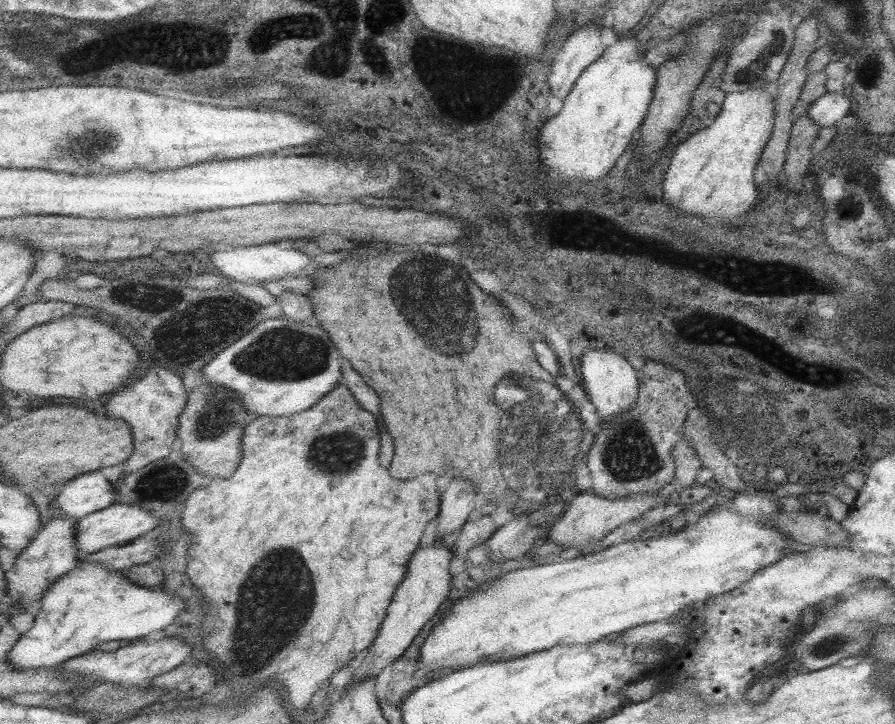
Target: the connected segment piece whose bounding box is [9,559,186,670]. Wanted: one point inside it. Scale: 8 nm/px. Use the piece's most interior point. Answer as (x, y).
(91, 604)

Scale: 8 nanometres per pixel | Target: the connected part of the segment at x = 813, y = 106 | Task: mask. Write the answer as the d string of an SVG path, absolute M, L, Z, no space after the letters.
M823 93L809 103L807 116L821 128L831 128L842 116L849 114L849 100L843 93Z

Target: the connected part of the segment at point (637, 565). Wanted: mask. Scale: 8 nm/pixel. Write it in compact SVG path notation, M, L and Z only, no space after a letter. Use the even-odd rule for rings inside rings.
M752 485L749 488L745 488L742 491L733 493L731 499L718 499L710 510L699 517L695 526L691 526L689 530L691 532L679 531L678 533L647 533L641 539L641 541L625 541L625 543L618 543L608 548L590 549L583 556L575 557L570 560L553 560L553 562L544 562L542 564L536 564L535 566L513 569L508 573L499 573L493 578L488 578L480 582L480 585L473 589L468 595L465 595L462 599L459 599L443 616L442 619L431 629L429 638L425 640L425 644L421 647L420 661L431 669L437 668L452 668L454 671L461 670L463 668L469 668L476 664L485 664L487 662L499 661L499 660L513 660L520 656L527 656L532 652L539 652L541 650L549 650L555 646L577 645L577 644L590 644L596 641L613 637L617 633L623 632L632 626L639 626L648 622L657 622L665 619L671 620L671 616L675 616L678 612L681 612L683 608L690 606L692 609L703 602L705 599L715 598L717 595L723 595L726 592L733 590L735 587L741 586L746 583L750 576L758 571L761 567L769 566L776 560L783 556L783 547L788 543L789 538L772 526L768 524L766 520L769 517L781 512L776 507L777 501L771 499L759 497L754 494L755 489L760 487Z

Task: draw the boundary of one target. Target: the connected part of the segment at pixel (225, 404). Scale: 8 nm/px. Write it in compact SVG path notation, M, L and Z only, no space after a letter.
M203 382L190 393L188 404L179 418L180 449L199 472L212 476L213 480L232 477L242 462L243 436L255 418L255 412L244 408L243 397L239 393Z

